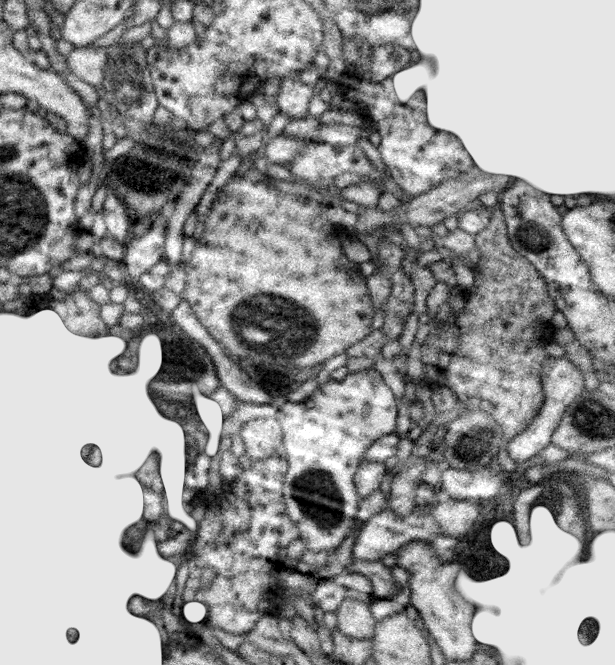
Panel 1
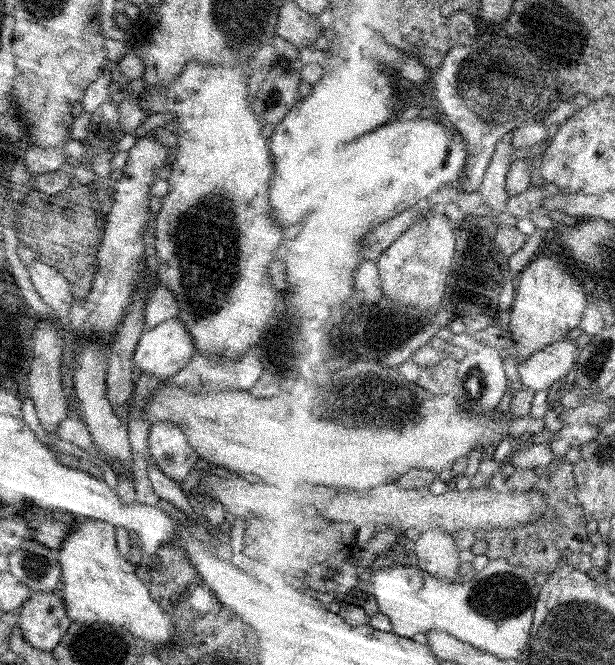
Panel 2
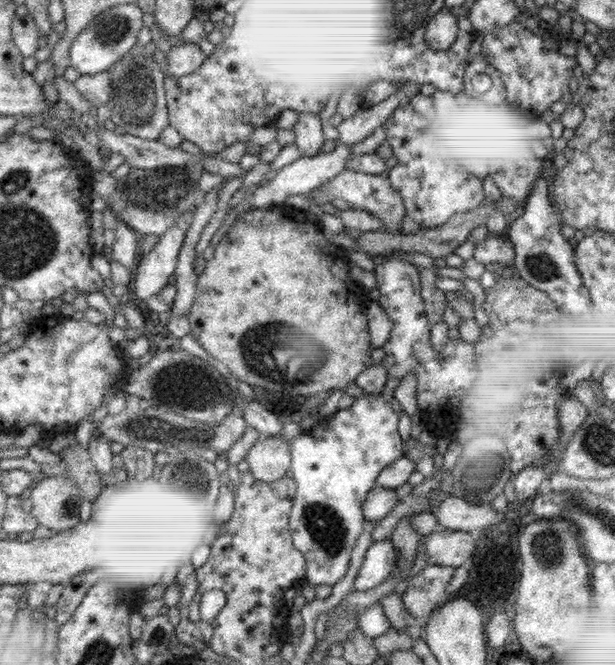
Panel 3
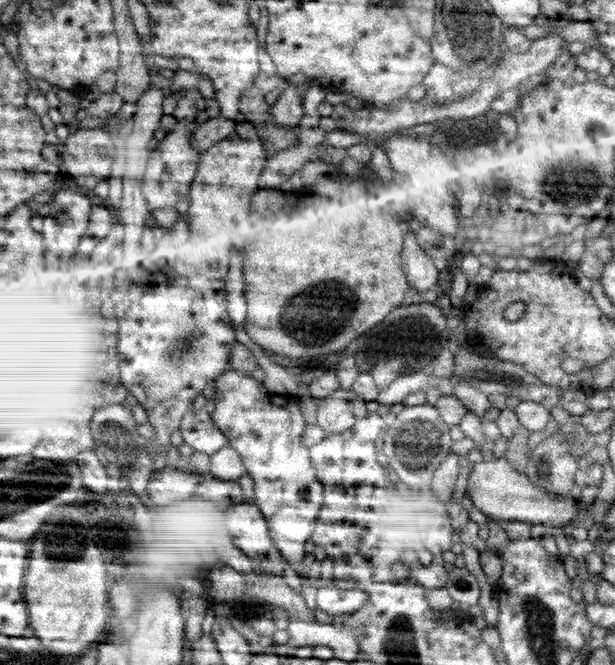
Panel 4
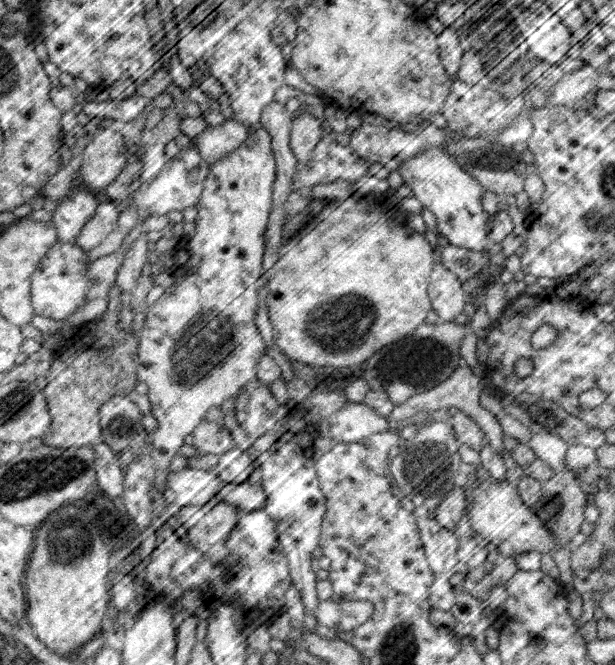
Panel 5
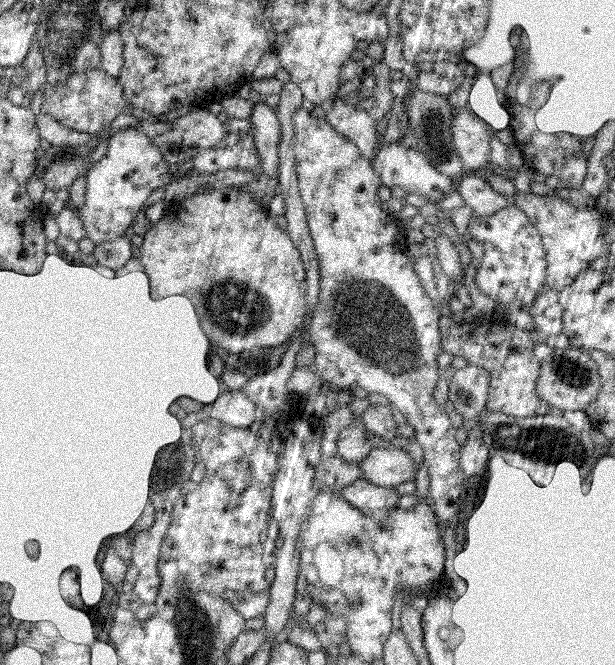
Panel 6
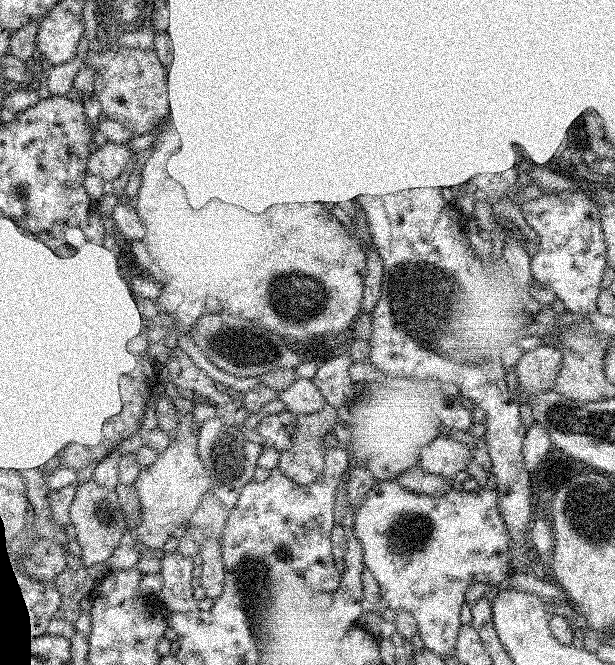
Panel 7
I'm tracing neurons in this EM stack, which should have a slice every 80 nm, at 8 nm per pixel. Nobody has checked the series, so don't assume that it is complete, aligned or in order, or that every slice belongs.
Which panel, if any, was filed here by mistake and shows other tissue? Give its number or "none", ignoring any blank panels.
2

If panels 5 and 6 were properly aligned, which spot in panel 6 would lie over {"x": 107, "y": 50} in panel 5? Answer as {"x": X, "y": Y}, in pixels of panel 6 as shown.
{"x": 455, "y": 24}

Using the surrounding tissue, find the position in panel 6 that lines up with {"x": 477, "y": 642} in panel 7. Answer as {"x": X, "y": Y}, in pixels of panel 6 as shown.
{"x": 408, "y": 656}

